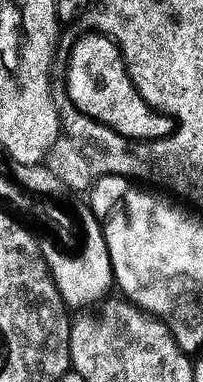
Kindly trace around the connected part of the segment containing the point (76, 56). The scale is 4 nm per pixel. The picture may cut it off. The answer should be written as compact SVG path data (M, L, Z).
M90 32L71 50L71 63L67 66L65 94L85 116L107 125L113 132L133 142L160 142L171 137L177 129L175 119L159 113L141 96L133 84L131 73L118 44L104 34Z

